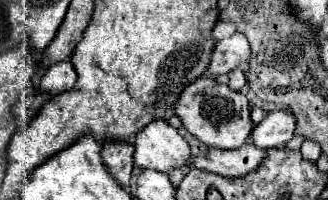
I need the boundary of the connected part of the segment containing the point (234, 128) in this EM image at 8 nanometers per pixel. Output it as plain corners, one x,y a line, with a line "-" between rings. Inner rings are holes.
204,75
200,81
194,81
194,85
188,85
182,91
176,105
176,115
182,119
182,125
210,149
240,149
254,129
248,99
242,93
230,91
228,85
220,85
216,79

